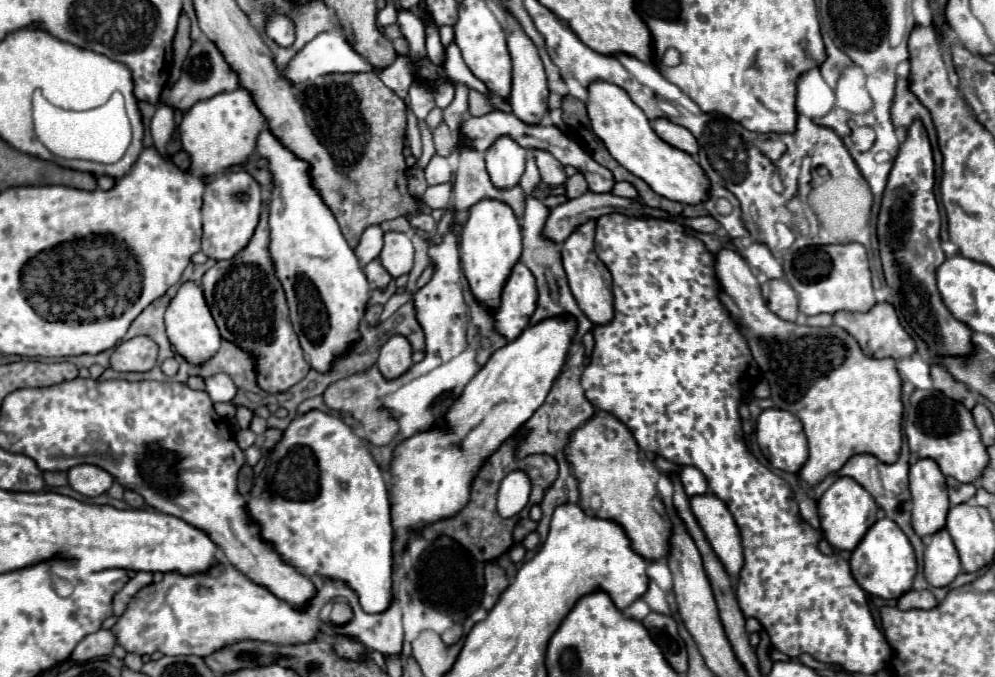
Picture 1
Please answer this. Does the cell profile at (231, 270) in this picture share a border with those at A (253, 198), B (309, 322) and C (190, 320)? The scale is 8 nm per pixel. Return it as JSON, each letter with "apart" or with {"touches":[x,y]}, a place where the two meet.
{"A":{"touches":[248,240]},"B":{"touches":[284,291]},"C":{"touches":[210,311]}}

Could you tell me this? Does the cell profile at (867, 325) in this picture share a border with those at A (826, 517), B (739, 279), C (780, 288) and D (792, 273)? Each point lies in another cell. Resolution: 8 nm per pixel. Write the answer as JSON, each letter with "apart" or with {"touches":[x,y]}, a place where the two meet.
{"A":"apart","B":{"touches":[860,345]},"C":"apart","D":{"touches":[853,311]}}

